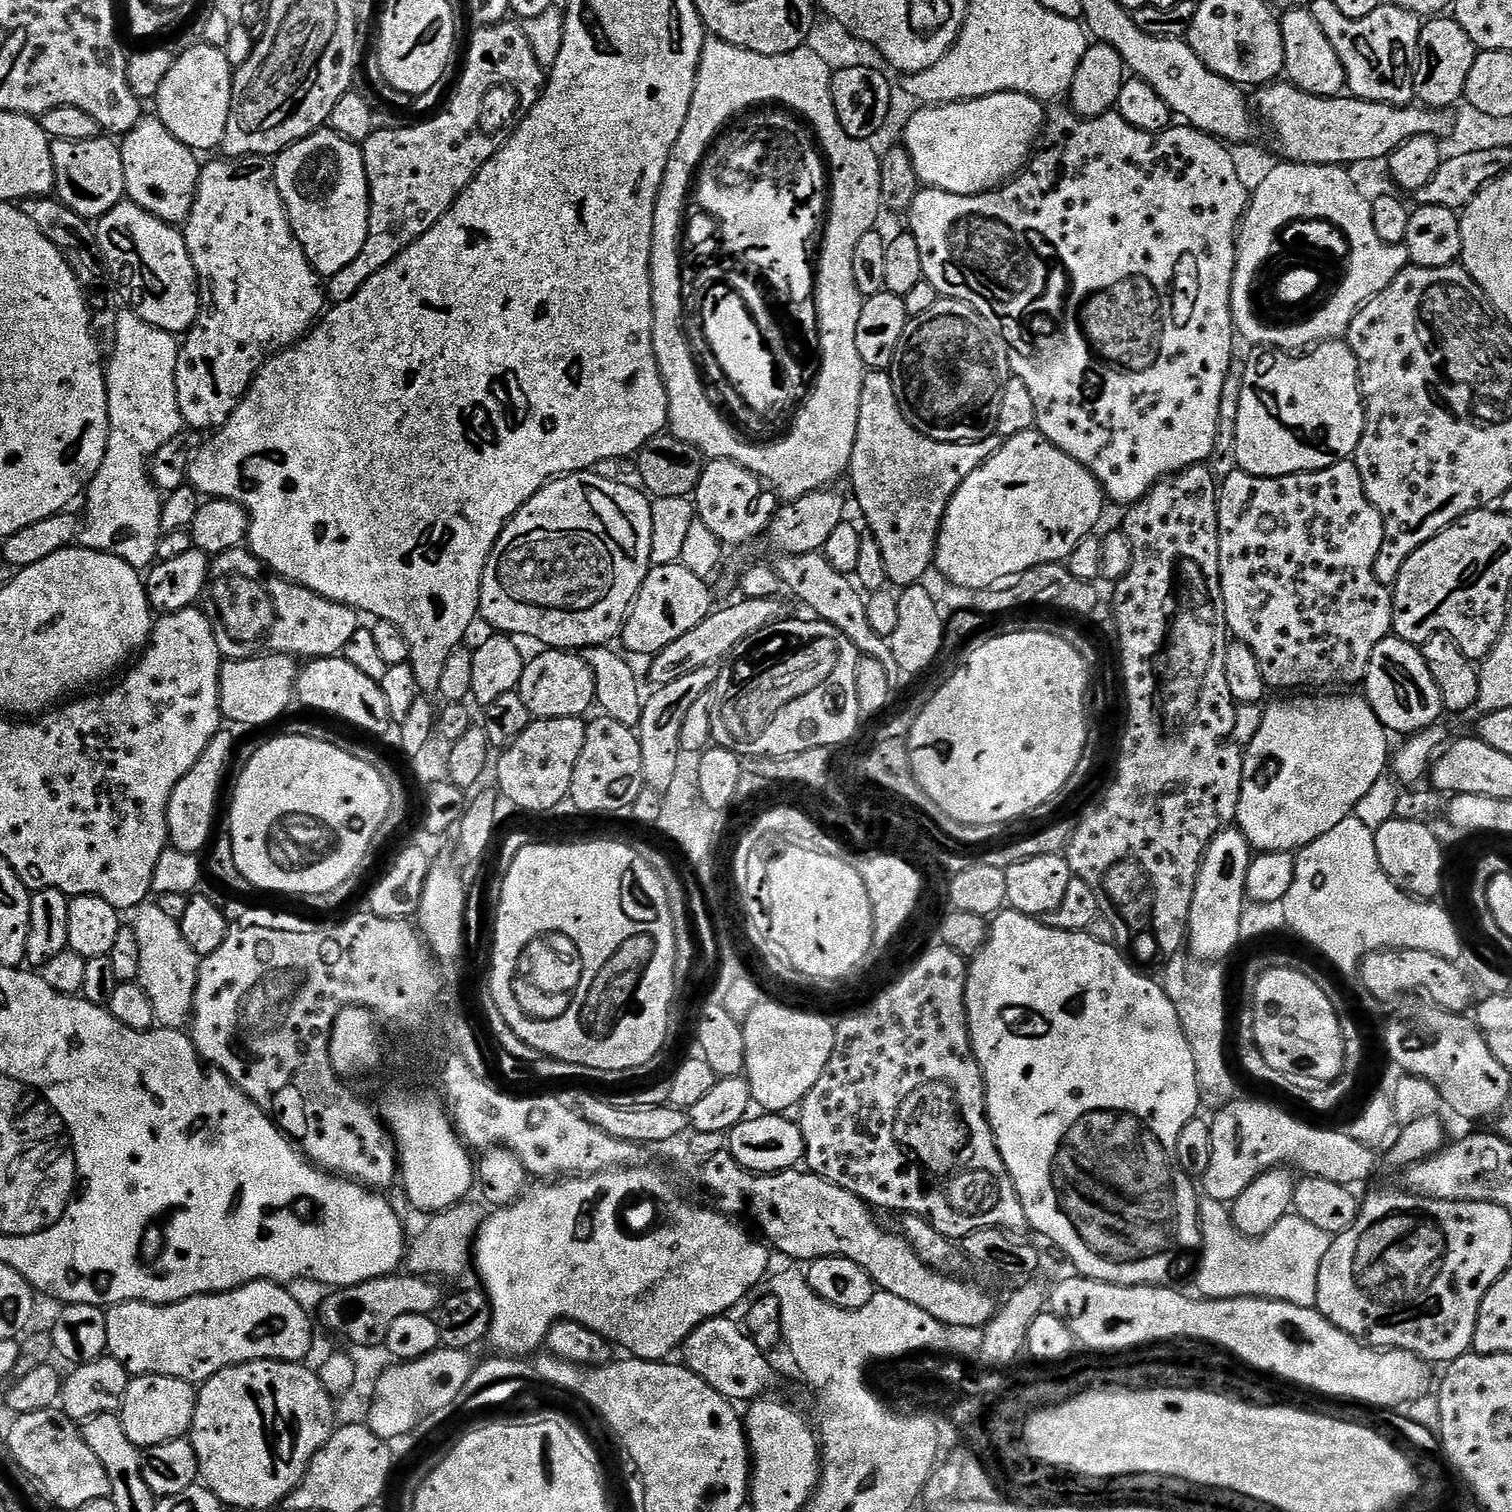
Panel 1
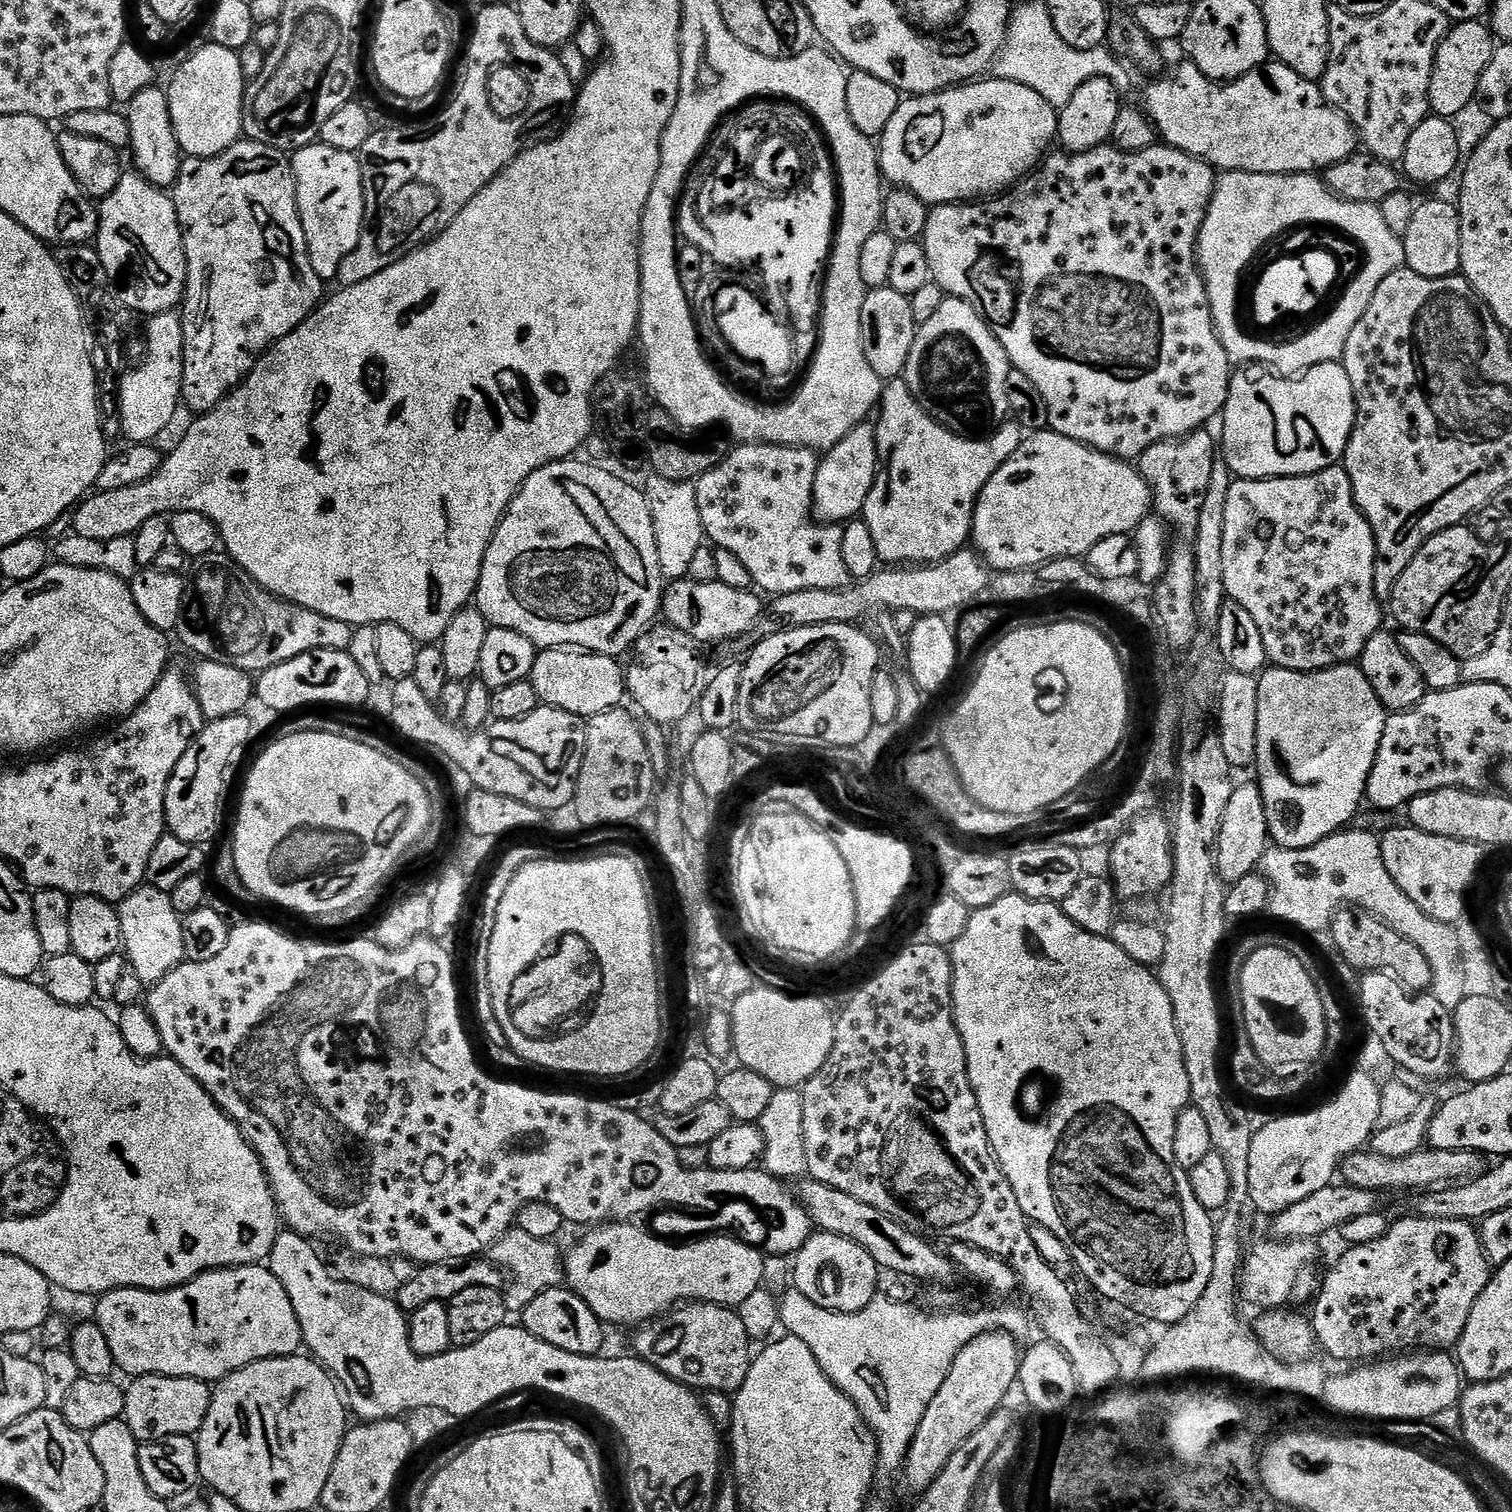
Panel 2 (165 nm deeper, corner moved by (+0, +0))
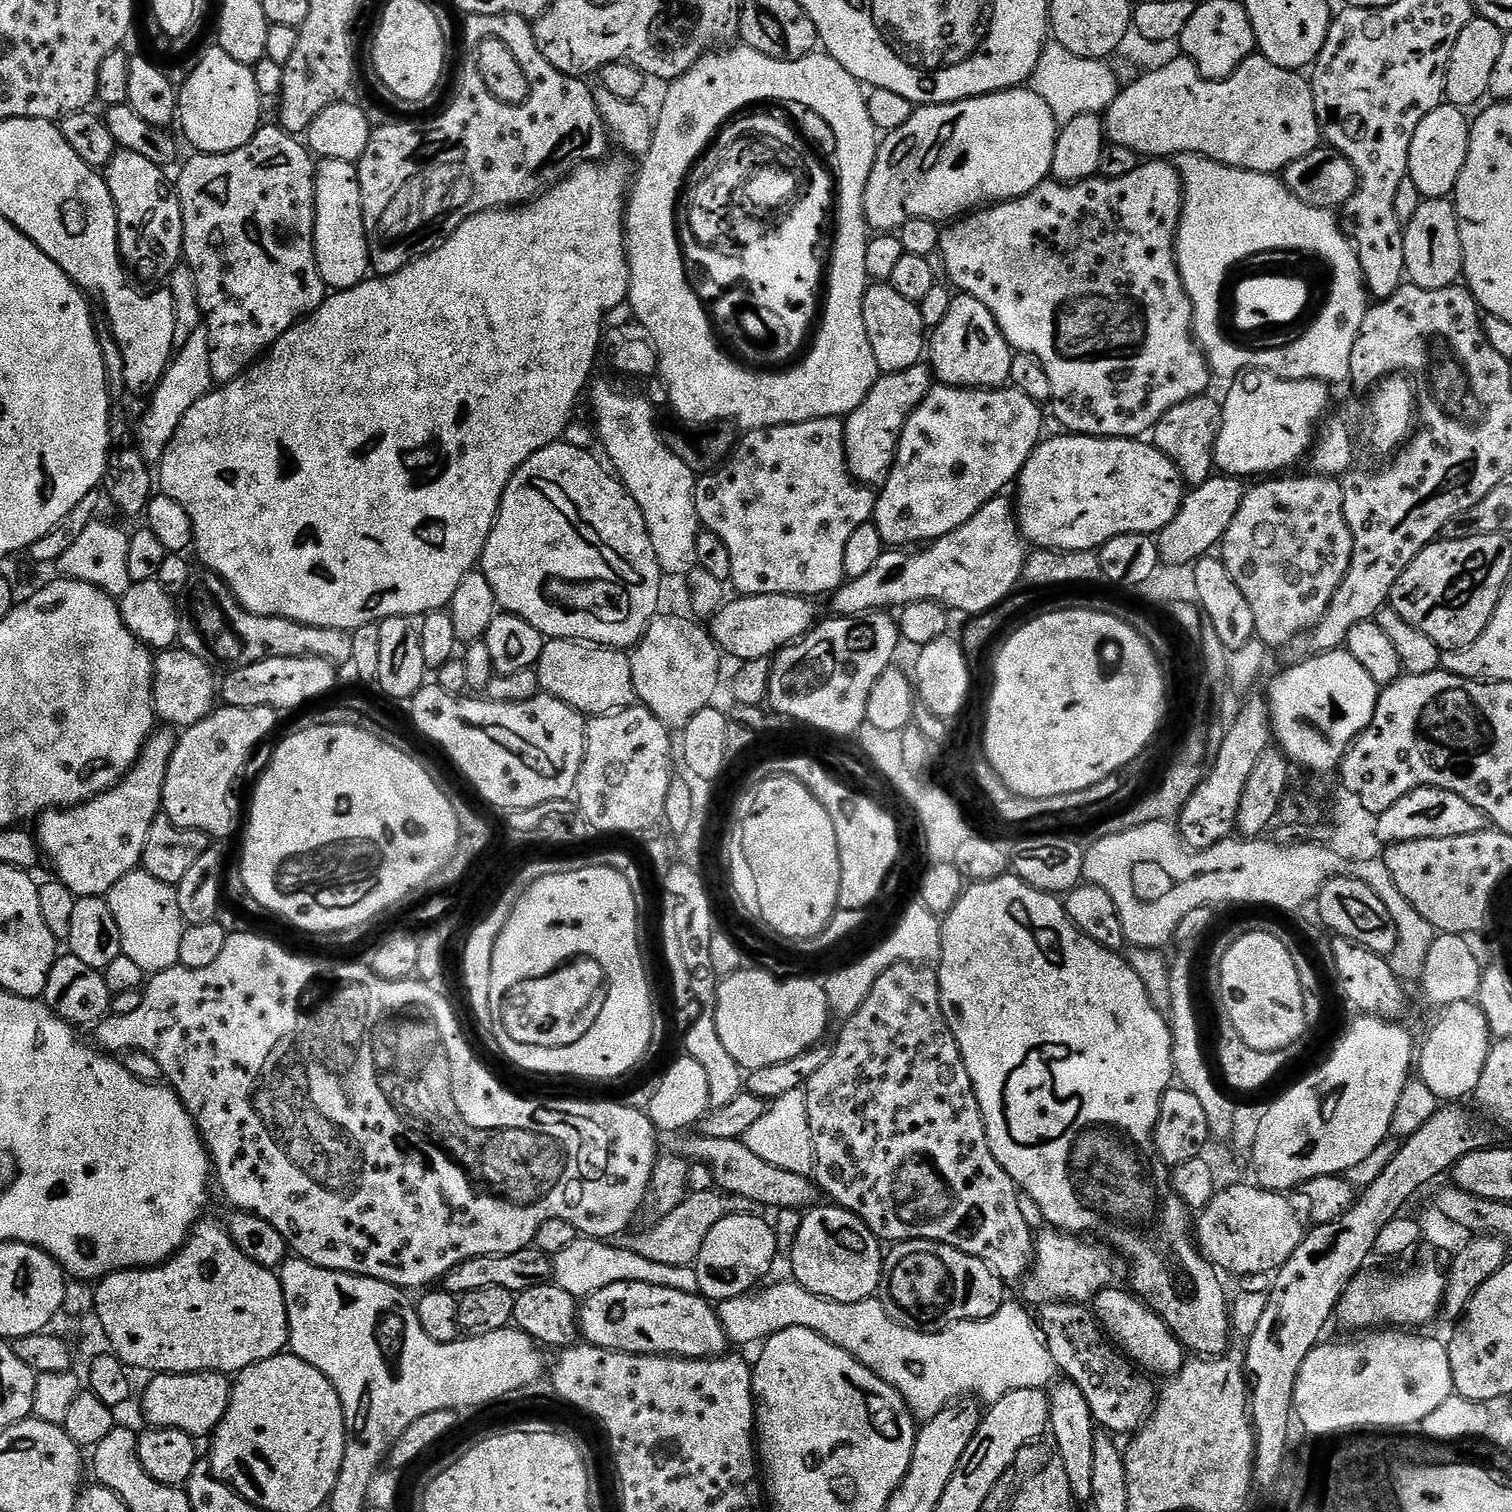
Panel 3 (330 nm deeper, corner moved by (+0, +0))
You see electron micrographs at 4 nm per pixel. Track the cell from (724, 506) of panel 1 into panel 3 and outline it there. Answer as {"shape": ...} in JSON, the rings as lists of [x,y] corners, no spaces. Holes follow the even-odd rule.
{"shape":[[[835,416],[807,420],[801,424],[783,424],[777,428],[754,428],[745,431],[732,449],[731,456],[714,472],[701,475],[696,481],[696,509],[700,515],[700,523],[707,531],[718,534],[722,542],[726,542],[726,550],[730,550],[730,570],[732,571],[731,587],[737,588],[740,596],[761,596],[762,594],[790,594],[817,598],[825,592],[831,594],[845,583],[844,555],[846,542],[854,535],[858,526],[869,523],[876,514],[877,493],[871,487],[859,484],[848,473],[848,463],[844,453],[844,420]]]}

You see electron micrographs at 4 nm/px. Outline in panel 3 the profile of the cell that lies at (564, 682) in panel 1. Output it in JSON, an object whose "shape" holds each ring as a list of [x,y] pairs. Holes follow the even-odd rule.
{"shape":[[[548,640],[535,670],[540,687],[547,695],[566,702],[585,717],[606,716],[609,712],[619,712],[621,708],[631,708],[637,703],[629,657],[627,651],[603,644]]]}

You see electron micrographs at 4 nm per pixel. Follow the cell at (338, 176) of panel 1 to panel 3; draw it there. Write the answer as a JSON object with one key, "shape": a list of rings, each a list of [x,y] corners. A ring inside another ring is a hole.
{"shape":[[[320,160],[316,164],[314,198],[314,242],[318,274],[332,290],[358,286],[369,279],[372,266],[368,257],[368,243],[364,237],[359,167],[351,160]]]}

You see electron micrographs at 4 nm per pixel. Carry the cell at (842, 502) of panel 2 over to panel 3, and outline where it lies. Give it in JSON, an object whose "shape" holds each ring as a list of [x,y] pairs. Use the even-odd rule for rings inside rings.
{"shape":[[[921,362],[901,372],[881,375],[866,398],[844,420],[844,453],[848,473],[859,484],[883,486],[888,481],[902,430],[909,414],[920,405],[922,398],[934,386],[934,377],[927,363]]]}

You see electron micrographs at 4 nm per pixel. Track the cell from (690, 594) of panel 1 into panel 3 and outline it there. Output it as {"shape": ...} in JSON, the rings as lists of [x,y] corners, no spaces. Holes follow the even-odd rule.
{"shape":[[[762,594],[729,599],[724,607],[711,617],[710,633],[721,653],[737,662],[772,658],[781,648],[787,648],[812,631],[817,623],[816,608],[806,596],[790,594]]]}

